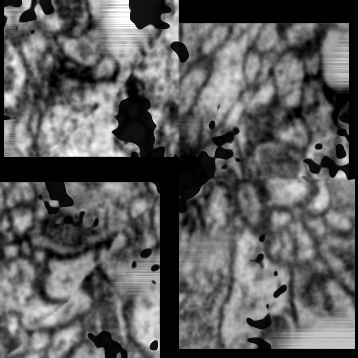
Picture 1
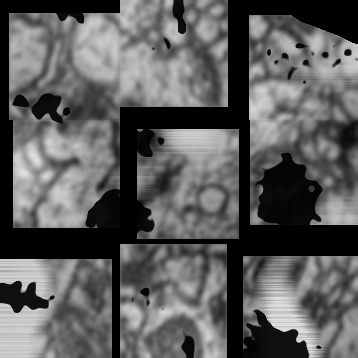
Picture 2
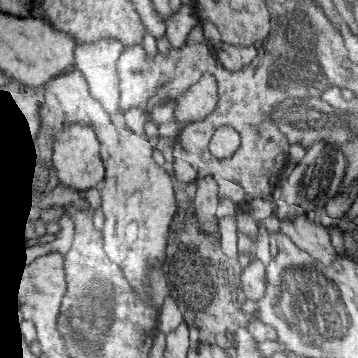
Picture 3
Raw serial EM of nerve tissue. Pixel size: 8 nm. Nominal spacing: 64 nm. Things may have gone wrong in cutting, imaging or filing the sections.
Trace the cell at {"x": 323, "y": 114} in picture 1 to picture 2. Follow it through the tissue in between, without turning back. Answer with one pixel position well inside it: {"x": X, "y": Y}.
{"x": 267, "y": 97}

